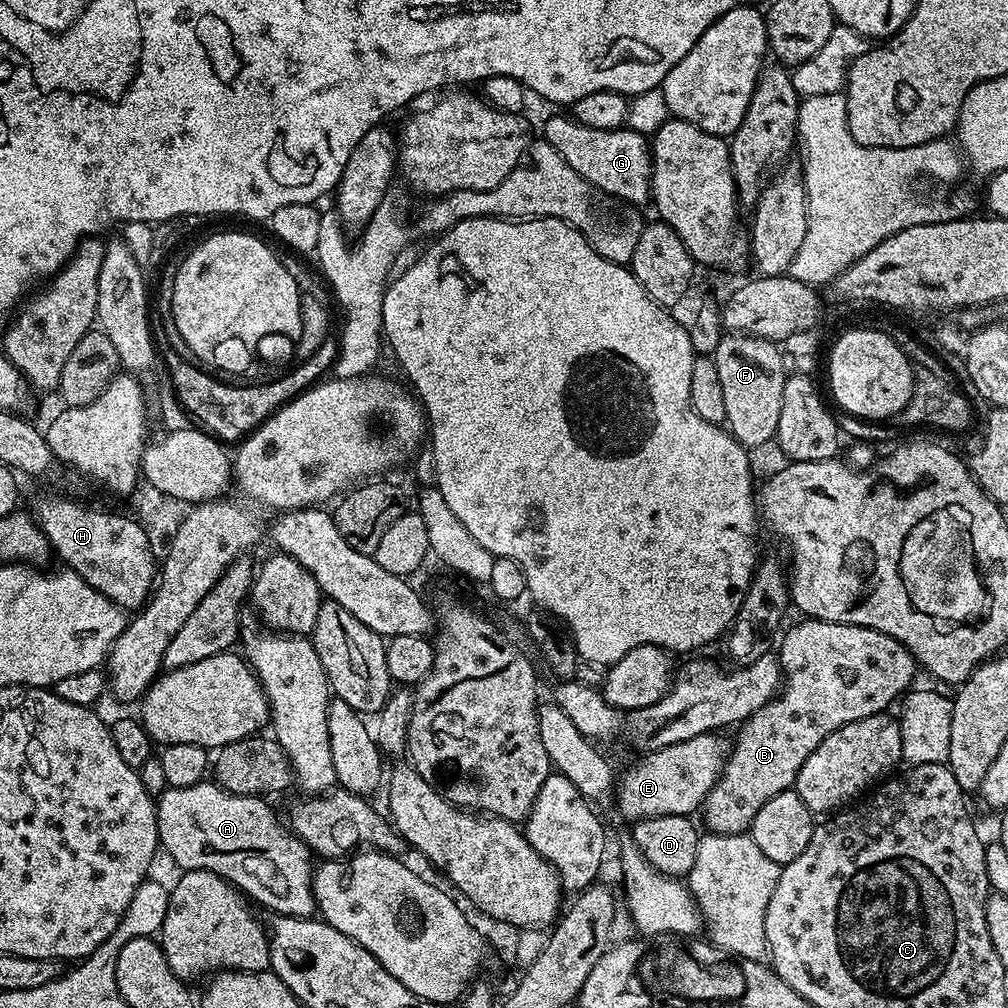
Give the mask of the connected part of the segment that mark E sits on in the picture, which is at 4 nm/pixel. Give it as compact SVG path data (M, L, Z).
M707 732L706 734L698 734L698 738L686 738L686 742L674 742L674 746L666 746L662 750L657 752L649 752L647 754L641 755L640 761L637 764L632 764L624 772L624 777L619 777L618 783L614 788L614 797L616 796L616 808L621 812L622 815L628 819L628 822L635 822L638 820L645 820L647 816L687 816L691 817L693 815L692 811L699 809L703 805L704 799L710 794L710 790L714 786L714 782L720 777L720 771L724 769L724 762L726 759L726 744L724 748L723 735L713 734Z

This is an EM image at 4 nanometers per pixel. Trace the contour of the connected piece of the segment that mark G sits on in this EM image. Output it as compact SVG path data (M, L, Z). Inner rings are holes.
M571 115L552 116L544 124L542 139L554 146L558 154L584 179L593 189L605 192L608 196L617 196L628 204L648 204L652 199L652 150L650 140L645 133L635 132L632 128L621 126L619 128L591 128L580 124Z

